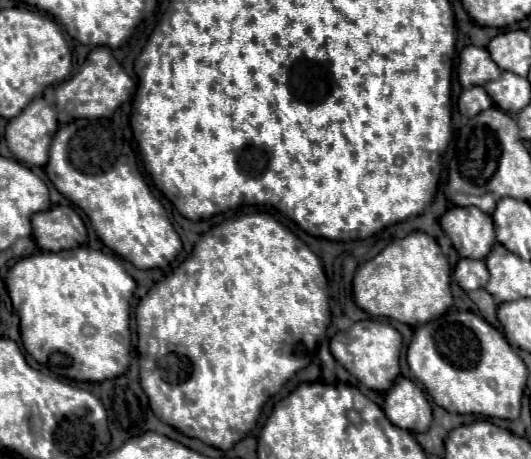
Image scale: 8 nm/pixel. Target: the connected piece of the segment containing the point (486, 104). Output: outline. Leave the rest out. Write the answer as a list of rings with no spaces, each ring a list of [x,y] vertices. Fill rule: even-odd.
[[[482,86],[464,90],[458,98],[458,110],[460,110],[460,114],[464,114],[468,118],[480,114],[482,110],[488,110],[490,106],[492,106],[492,100],[490,100],[488,92],[484,92]]]

